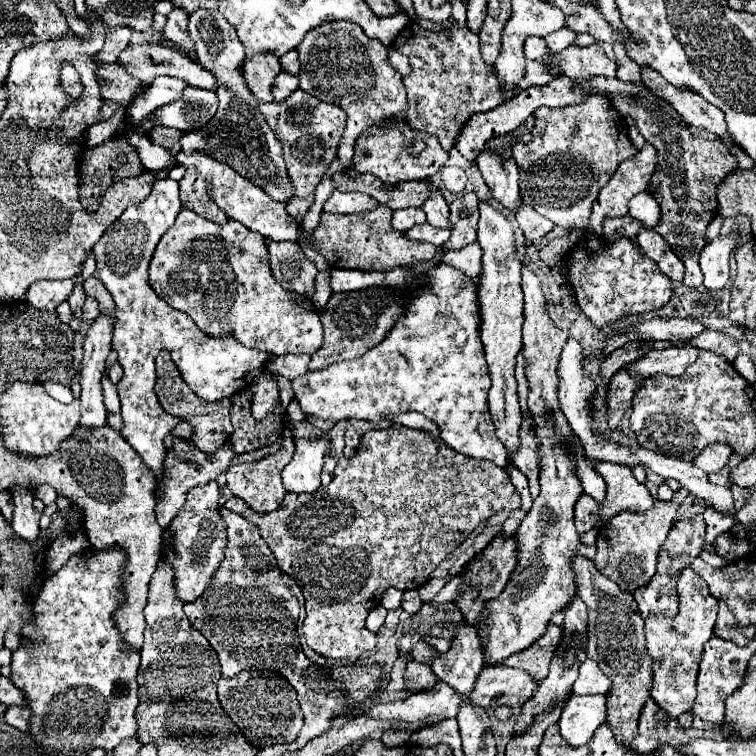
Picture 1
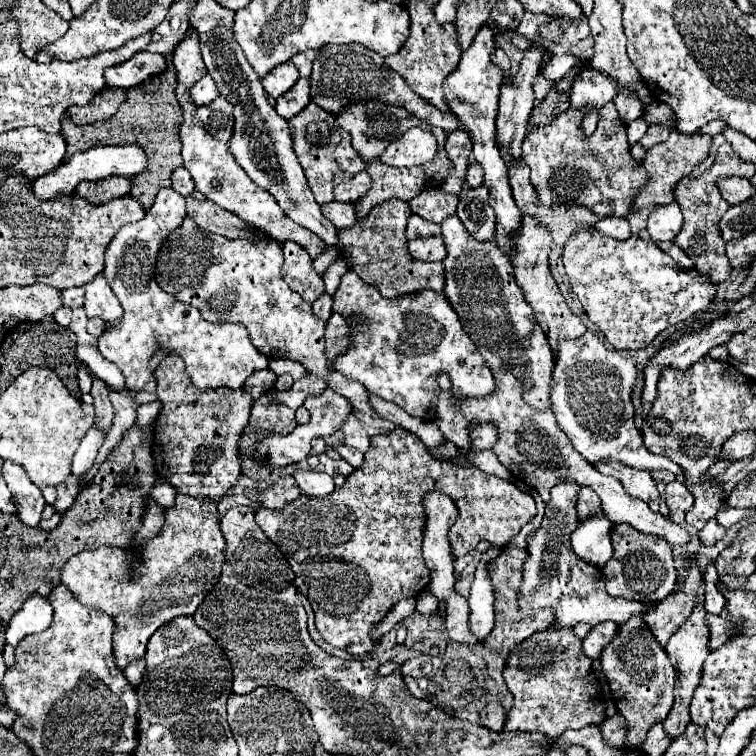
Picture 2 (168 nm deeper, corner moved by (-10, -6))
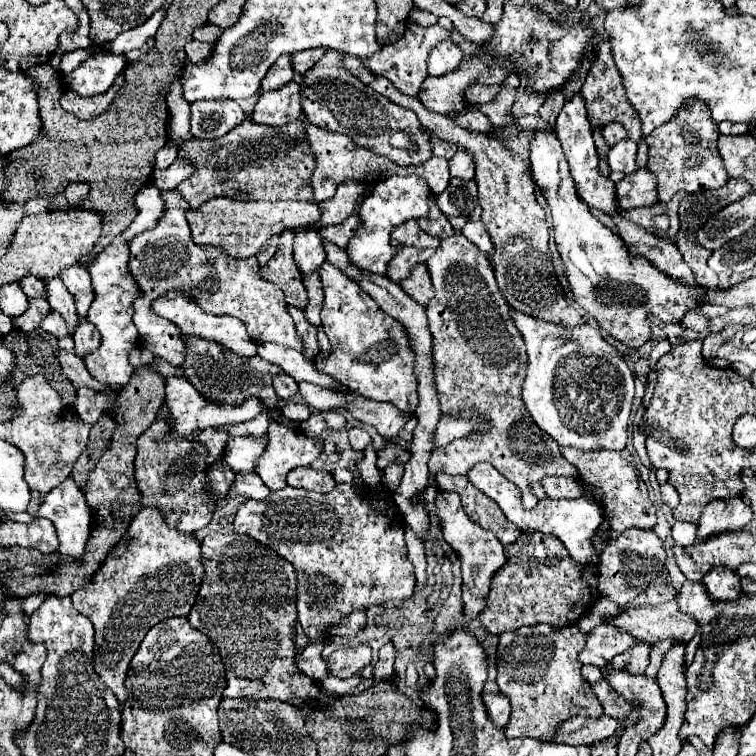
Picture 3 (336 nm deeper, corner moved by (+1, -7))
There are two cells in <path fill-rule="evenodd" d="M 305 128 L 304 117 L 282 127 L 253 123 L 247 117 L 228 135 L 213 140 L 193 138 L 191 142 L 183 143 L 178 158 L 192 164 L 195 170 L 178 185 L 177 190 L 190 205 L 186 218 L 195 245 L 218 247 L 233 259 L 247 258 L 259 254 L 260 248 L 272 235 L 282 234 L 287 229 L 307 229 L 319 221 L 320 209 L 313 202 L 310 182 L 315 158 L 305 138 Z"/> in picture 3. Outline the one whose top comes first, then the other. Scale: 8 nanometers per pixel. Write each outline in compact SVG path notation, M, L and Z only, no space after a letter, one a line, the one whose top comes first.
M247 117L228 135L218 139L193 138L191 142L183 143L178 158L192 164L195 170L188 179L178 185L177 190L185 197L191 209L200 209L208 200L219 197L232 199L232 201L313 201L310 180L315 168L315 158L308 139L305 138L305 128L307 128L307 122L304 117L282 127L253 123L251 118Z
M223 197L210 199L200 209L186 212L186 218L195 245L218 247L233 259L259 254L267 239L282 234L284 230L307 229L320 219L320 209L313 201L232 201Z

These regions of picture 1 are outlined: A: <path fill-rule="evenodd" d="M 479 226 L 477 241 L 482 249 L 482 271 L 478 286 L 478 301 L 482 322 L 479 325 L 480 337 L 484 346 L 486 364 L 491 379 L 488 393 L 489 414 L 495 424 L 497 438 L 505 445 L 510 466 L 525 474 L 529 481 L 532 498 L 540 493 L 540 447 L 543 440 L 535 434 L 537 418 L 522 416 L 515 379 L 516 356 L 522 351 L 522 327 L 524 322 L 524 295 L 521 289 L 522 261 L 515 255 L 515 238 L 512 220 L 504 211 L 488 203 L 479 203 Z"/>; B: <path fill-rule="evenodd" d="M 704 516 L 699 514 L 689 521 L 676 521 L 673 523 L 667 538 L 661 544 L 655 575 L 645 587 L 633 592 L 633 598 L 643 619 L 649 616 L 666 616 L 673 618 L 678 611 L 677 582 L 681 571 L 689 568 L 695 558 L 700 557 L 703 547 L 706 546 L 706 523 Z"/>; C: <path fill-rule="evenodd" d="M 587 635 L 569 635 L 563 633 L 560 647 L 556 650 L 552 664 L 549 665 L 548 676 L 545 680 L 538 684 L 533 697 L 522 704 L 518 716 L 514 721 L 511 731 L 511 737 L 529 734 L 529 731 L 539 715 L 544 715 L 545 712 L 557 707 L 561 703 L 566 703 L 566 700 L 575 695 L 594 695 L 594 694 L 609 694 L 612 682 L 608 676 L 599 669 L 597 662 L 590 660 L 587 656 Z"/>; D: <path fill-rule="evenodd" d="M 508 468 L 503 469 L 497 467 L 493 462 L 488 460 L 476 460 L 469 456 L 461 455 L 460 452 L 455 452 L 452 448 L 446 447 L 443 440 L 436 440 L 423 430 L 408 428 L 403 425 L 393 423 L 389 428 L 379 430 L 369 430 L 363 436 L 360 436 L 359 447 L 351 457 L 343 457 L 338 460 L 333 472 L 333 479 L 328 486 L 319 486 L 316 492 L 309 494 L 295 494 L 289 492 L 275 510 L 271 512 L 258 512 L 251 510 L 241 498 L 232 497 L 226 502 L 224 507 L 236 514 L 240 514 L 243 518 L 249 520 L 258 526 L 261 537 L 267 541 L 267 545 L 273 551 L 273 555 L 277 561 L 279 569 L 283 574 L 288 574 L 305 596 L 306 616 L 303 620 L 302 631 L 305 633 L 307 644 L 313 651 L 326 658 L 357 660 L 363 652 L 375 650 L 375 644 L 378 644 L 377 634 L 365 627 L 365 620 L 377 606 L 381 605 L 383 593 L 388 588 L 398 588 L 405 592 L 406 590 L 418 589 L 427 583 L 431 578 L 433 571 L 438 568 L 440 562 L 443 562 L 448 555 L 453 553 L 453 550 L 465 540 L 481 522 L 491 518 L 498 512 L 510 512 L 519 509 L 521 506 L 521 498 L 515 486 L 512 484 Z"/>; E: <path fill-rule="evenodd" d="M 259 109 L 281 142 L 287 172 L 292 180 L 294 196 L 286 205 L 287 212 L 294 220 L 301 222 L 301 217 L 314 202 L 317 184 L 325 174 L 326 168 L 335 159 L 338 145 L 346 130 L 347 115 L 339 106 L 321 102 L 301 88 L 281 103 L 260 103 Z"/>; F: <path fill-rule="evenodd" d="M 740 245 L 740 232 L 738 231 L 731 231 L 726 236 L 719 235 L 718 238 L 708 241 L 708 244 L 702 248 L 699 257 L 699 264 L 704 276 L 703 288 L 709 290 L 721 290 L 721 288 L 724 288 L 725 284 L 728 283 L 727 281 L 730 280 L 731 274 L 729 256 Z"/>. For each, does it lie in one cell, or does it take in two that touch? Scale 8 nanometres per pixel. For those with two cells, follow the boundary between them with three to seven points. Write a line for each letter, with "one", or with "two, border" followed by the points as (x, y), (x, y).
A: two, border (522, 416), (517, 433), (517, 443), (514, 448), (506, 449)
B: one
C: two, border (587, 656), (577, 666), (577, 674), (572, 687), (573, 692)
D: one
E: one
F: one

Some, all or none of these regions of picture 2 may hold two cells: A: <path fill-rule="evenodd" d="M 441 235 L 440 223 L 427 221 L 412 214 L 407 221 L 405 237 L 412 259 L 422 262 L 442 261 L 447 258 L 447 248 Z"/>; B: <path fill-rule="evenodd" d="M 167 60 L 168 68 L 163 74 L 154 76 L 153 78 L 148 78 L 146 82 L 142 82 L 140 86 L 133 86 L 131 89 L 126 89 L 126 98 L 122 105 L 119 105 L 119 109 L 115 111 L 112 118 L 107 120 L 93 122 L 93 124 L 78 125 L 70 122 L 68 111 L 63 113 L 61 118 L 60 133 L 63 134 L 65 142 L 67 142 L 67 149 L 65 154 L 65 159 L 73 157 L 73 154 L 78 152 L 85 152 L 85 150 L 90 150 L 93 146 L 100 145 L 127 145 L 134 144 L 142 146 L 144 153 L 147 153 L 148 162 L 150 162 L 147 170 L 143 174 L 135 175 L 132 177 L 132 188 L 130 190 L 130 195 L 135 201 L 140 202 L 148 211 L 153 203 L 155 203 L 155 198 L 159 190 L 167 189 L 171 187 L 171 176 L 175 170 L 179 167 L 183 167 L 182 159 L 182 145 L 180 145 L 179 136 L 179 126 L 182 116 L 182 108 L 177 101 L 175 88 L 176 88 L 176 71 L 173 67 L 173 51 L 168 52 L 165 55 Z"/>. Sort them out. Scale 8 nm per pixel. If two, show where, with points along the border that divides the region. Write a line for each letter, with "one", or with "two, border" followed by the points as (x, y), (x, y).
A: two, border (439, 235), (415, 237), (408, 240)
B: one

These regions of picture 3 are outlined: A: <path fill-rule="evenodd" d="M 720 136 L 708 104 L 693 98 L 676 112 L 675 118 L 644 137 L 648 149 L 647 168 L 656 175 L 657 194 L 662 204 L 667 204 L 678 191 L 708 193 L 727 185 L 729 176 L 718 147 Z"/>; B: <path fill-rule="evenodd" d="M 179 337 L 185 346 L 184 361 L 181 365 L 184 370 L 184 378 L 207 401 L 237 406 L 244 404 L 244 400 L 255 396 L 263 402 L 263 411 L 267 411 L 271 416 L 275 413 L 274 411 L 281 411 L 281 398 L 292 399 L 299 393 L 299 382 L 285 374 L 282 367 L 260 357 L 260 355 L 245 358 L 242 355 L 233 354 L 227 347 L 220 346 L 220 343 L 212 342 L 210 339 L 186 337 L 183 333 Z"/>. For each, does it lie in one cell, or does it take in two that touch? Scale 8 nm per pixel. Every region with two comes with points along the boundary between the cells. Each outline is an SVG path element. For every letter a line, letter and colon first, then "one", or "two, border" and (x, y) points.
A: one
B: two, border (284, 374), (277, 374), (272, 379), (272, 385), (280, 398)

